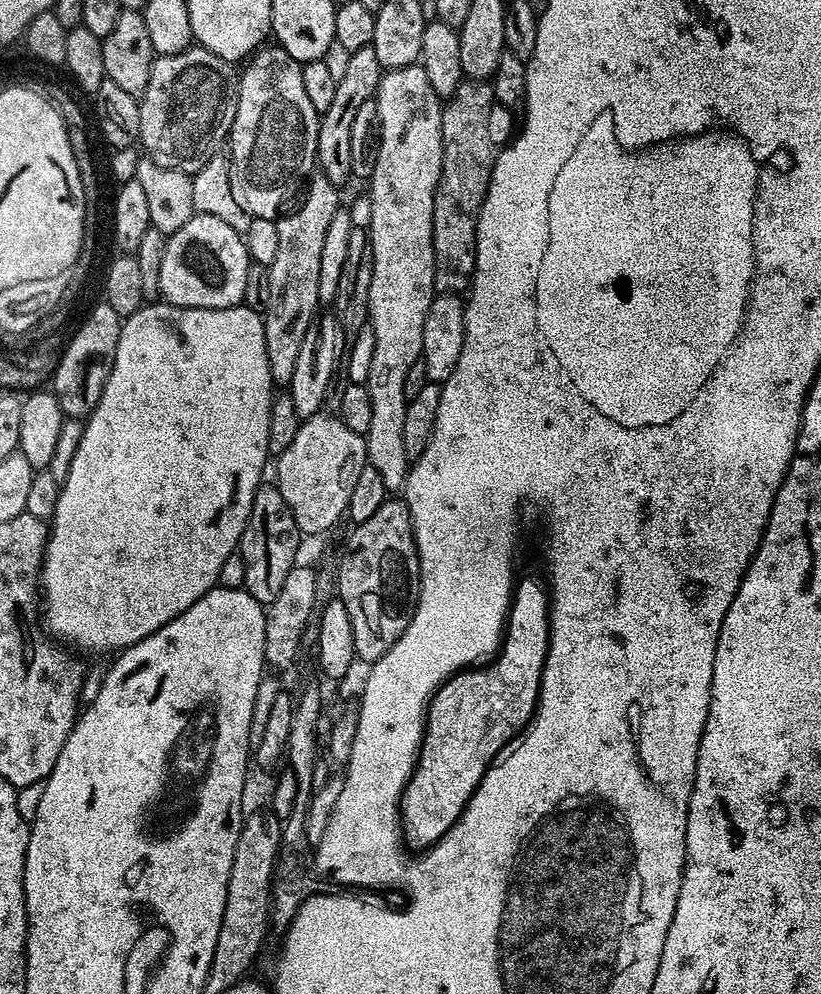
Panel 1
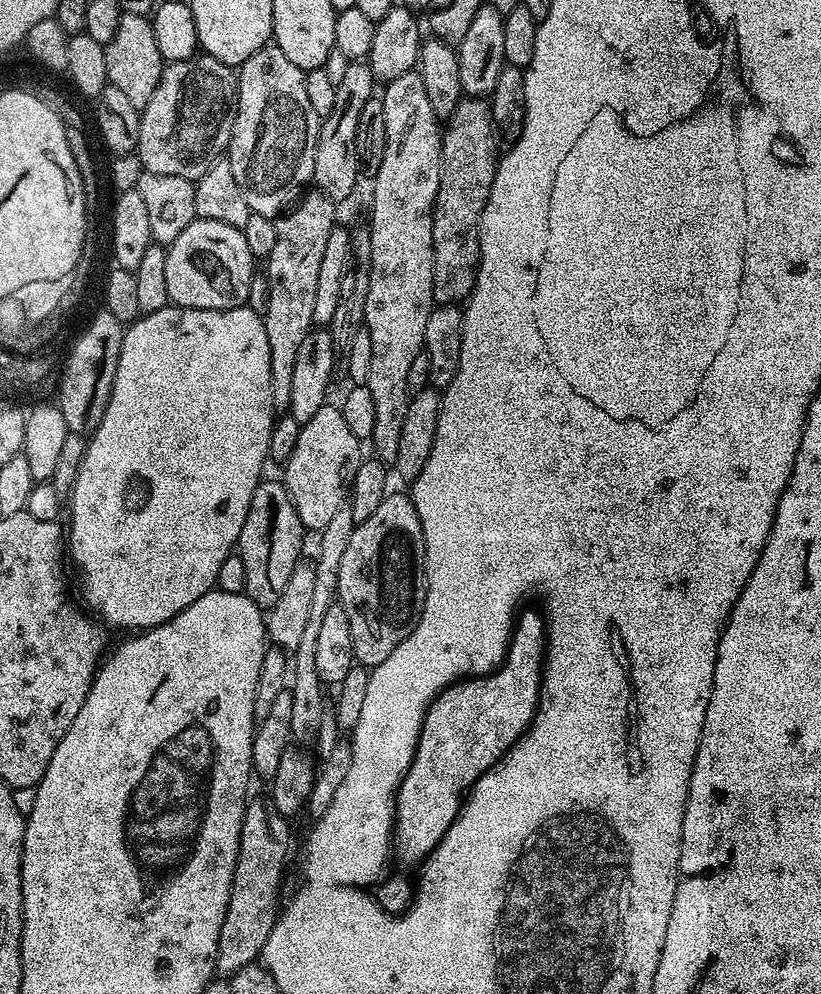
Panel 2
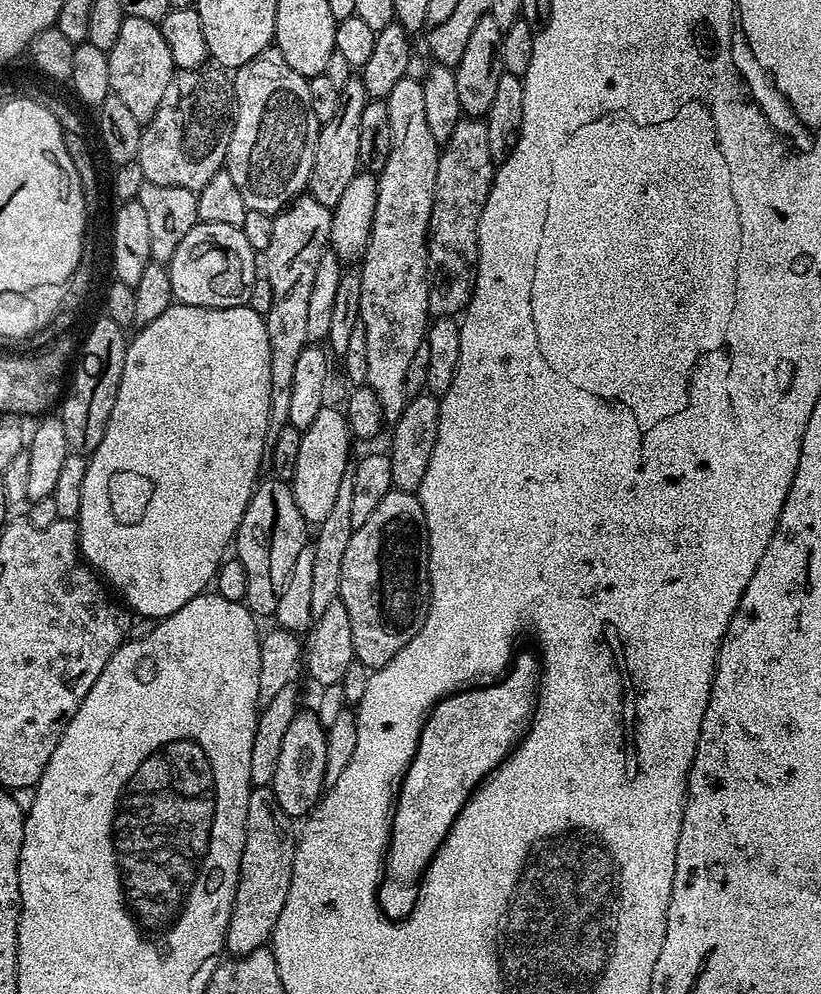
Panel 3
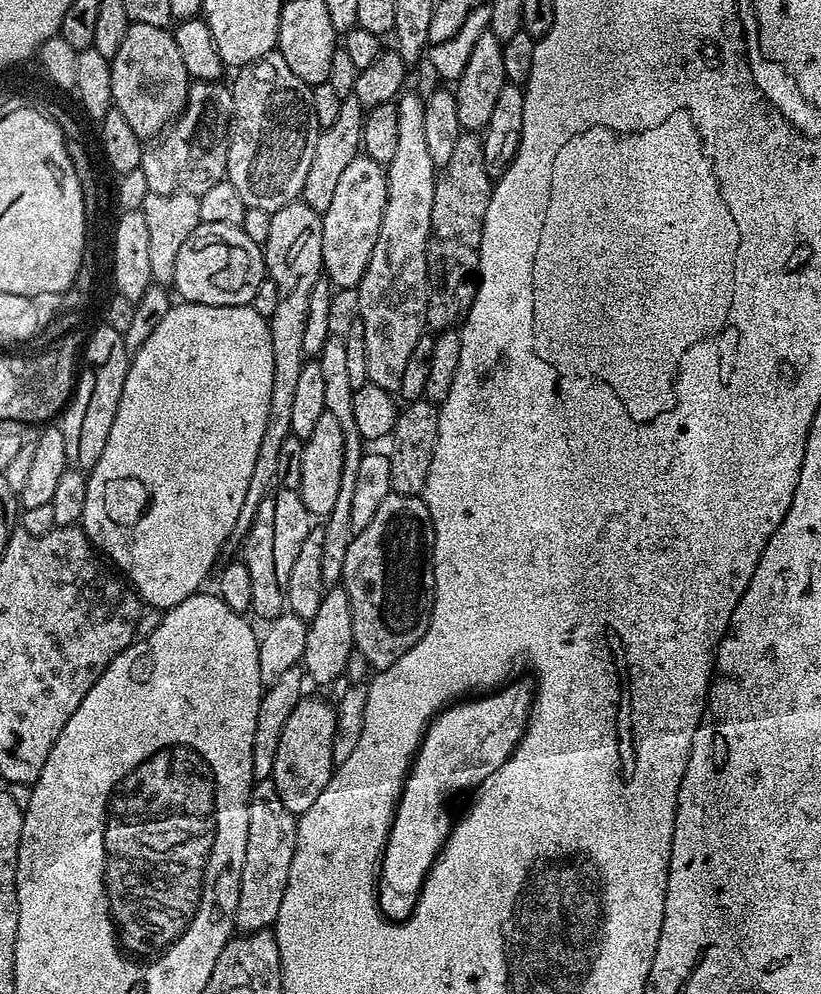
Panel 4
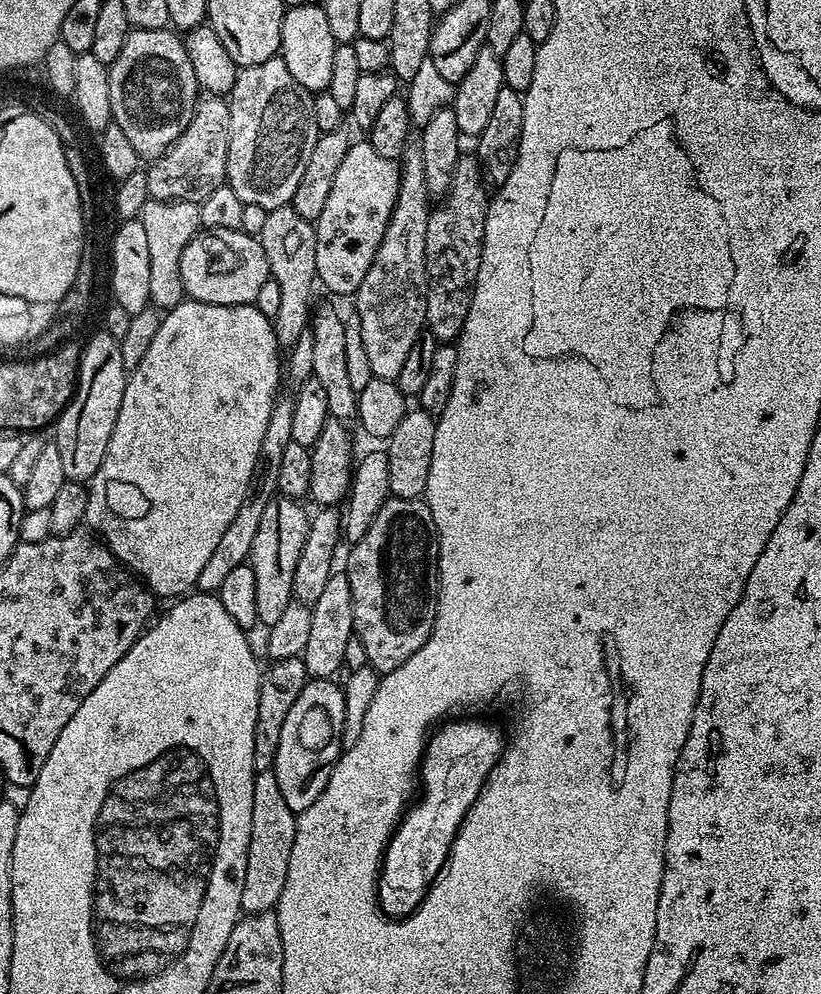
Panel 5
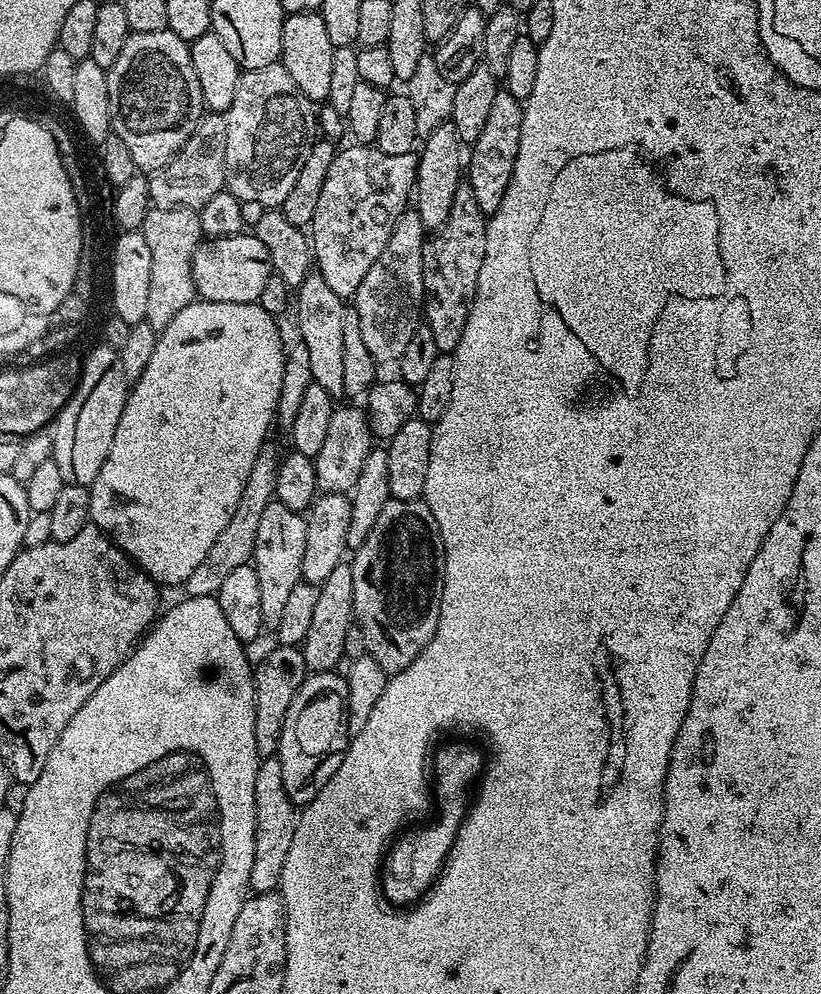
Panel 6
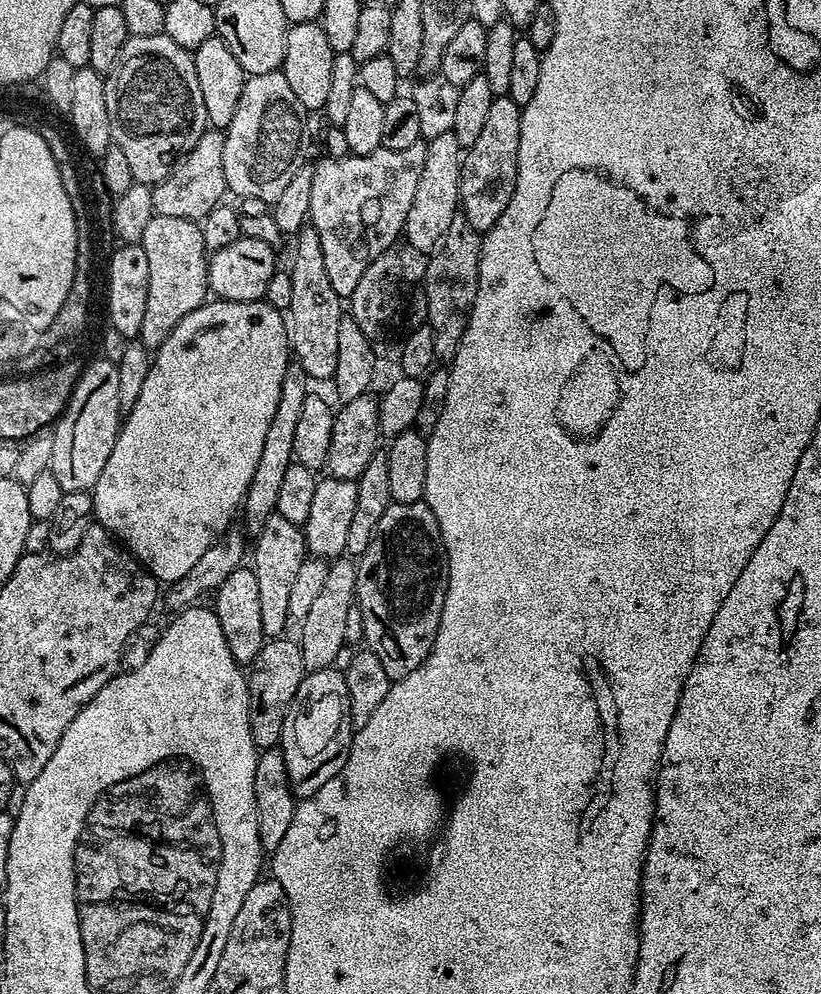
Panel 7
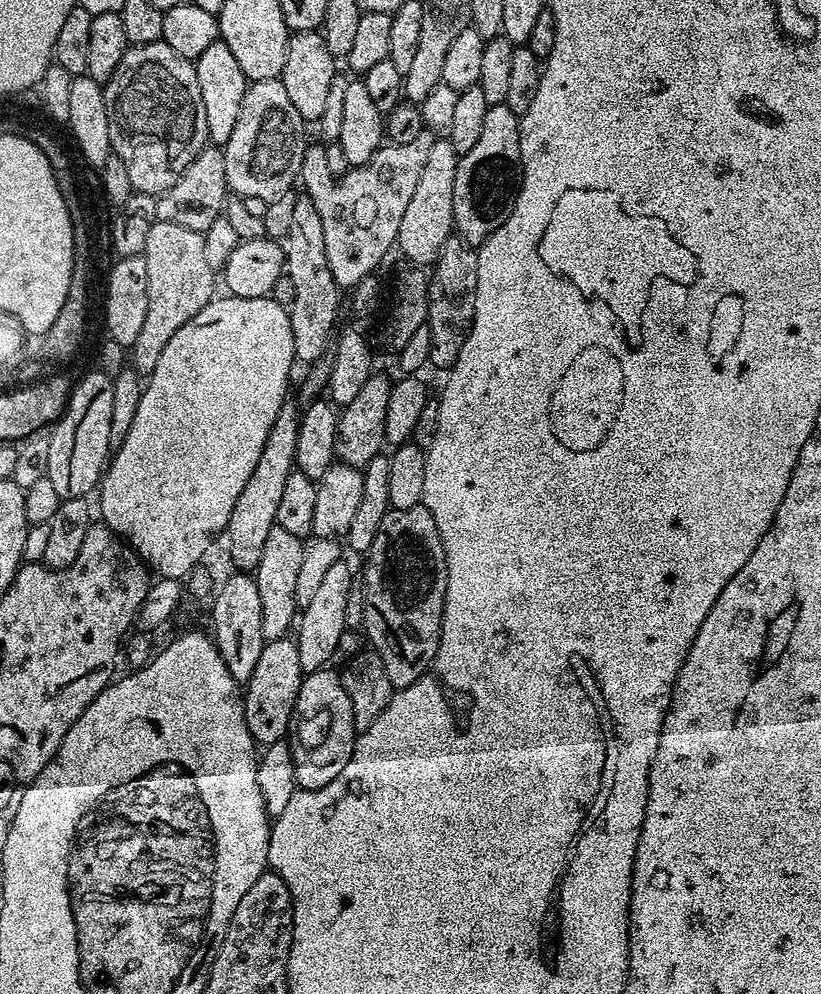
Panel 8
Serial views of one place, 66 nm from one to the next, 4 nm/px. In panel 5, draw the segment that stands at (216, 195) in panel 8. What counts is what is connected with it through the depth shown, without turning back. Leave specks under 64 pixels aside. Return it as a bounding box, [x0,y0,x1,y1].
[147,95,230,205]

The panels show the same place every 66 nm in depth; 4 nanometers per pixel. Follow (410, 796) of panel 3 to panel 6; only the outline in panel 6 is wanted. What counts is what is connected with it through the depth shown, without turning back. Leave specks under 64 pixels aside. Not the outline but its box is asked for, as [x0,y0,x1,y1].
[382,742,486,906]

